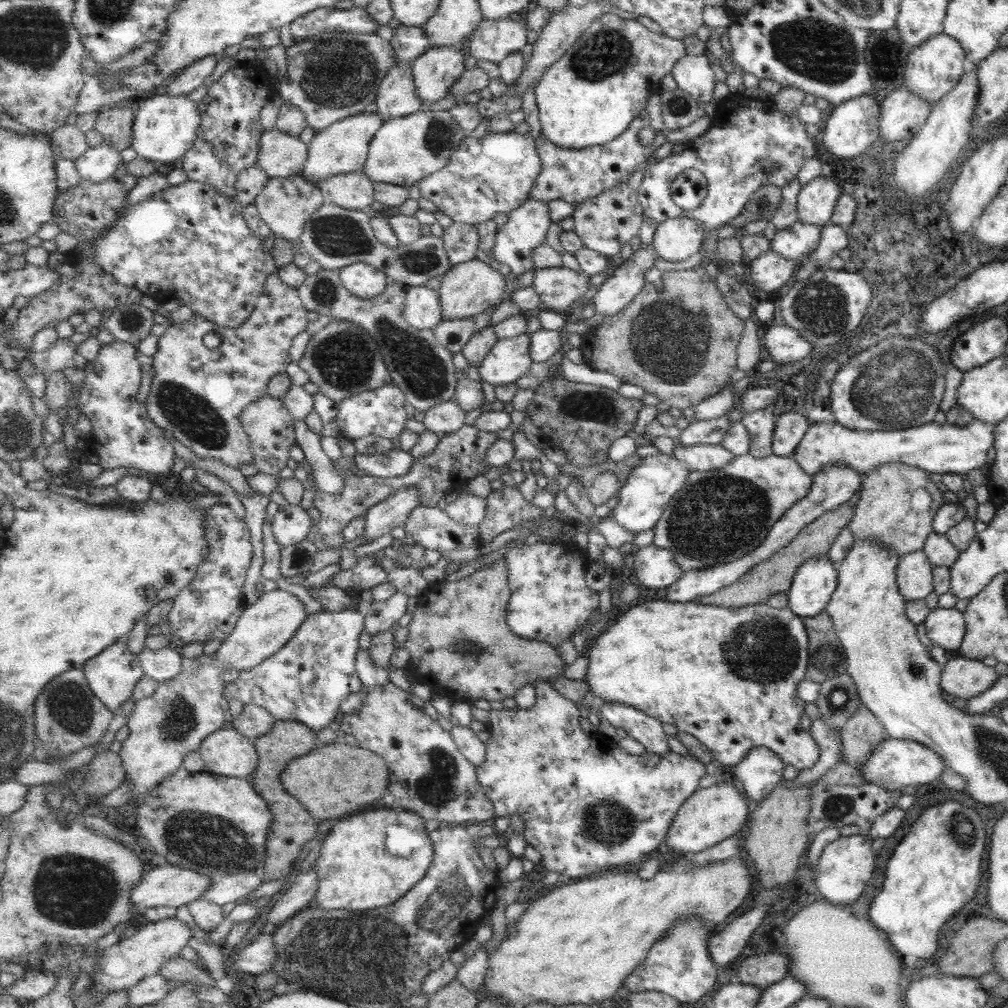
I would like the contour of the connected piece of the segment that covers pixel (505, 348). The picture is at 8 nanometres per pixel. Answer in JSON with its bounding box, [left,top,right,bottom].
[479,333,534,387]

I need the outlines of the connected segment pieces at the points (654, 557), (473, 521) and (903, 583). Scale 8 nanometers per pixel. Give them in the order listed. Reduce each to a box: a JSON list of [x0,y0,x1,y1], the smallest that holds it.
[[634,545,686,588],[446,491,488,527],[896,550,933,601]]

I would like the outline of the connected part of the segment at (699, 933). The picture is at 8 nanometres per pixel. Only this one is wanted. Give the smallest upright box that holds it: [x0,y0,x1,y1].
[625,919,716,1002]

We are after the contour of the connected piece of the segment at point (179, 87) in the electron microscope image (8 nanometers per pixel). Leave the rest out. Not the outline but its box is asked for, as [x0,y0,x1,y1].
[168,55,219,95]

